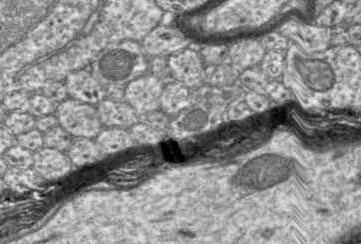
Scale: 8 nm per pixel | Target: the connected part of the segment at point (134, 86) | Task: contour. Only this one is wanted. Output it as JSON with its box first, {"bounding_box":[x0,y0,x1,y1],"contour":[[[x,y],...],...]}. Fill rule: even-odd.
{"bounding_box":[124,73,166,116],"contour":[[[146,73],[129,82],[124,88],[124,101],[131,105],[139,116],[160,109],[160,97],[166,80]]]}

